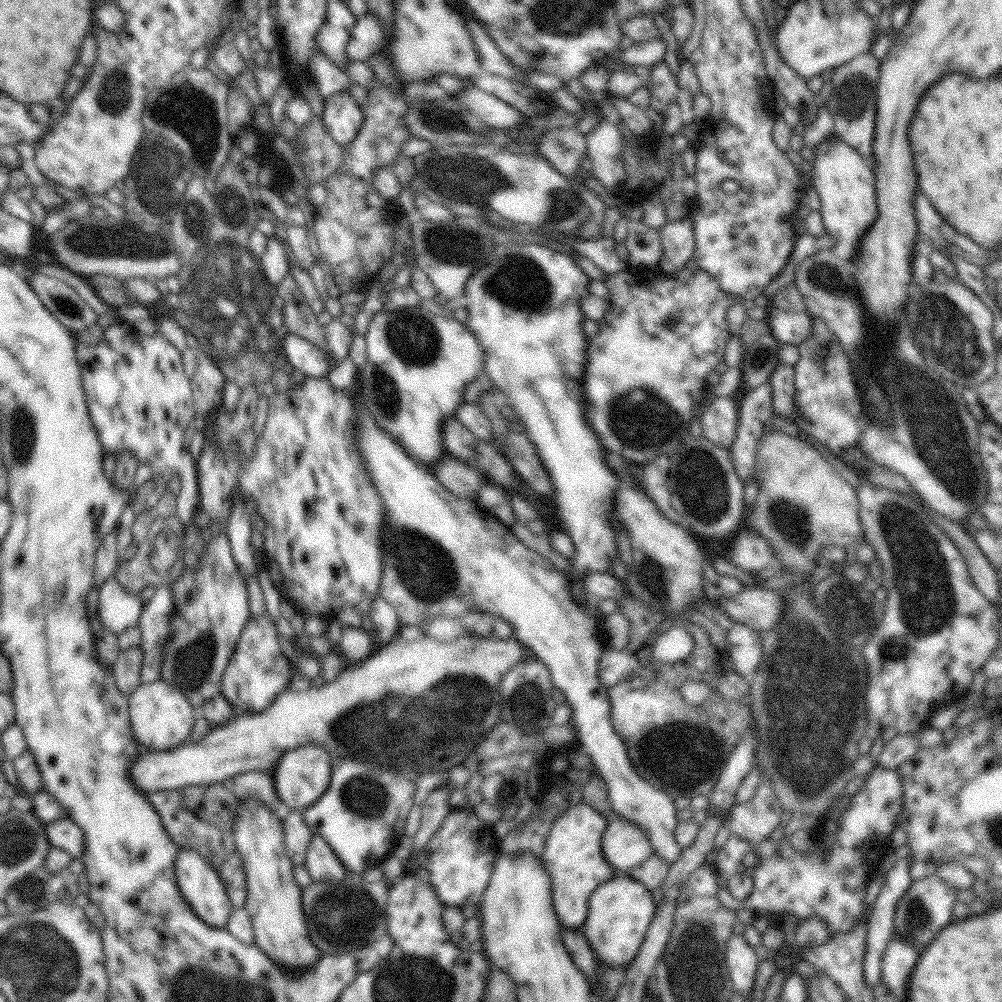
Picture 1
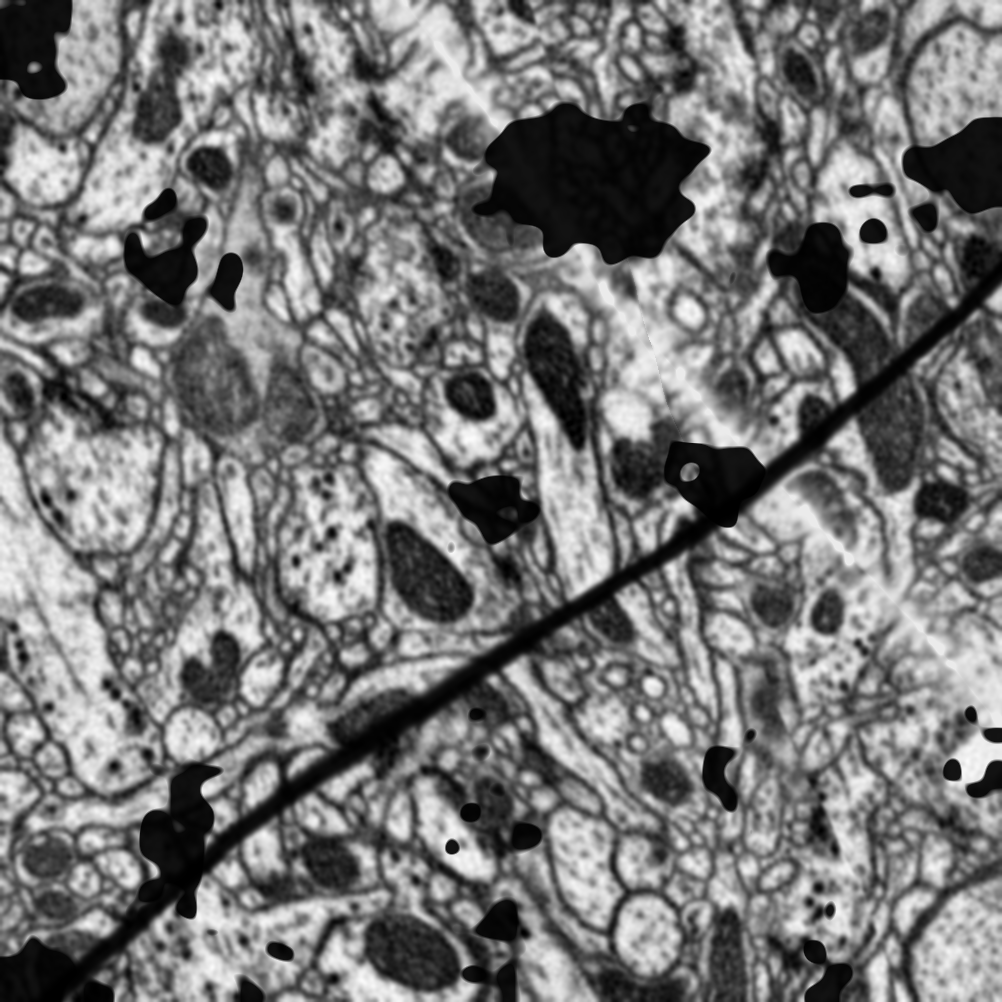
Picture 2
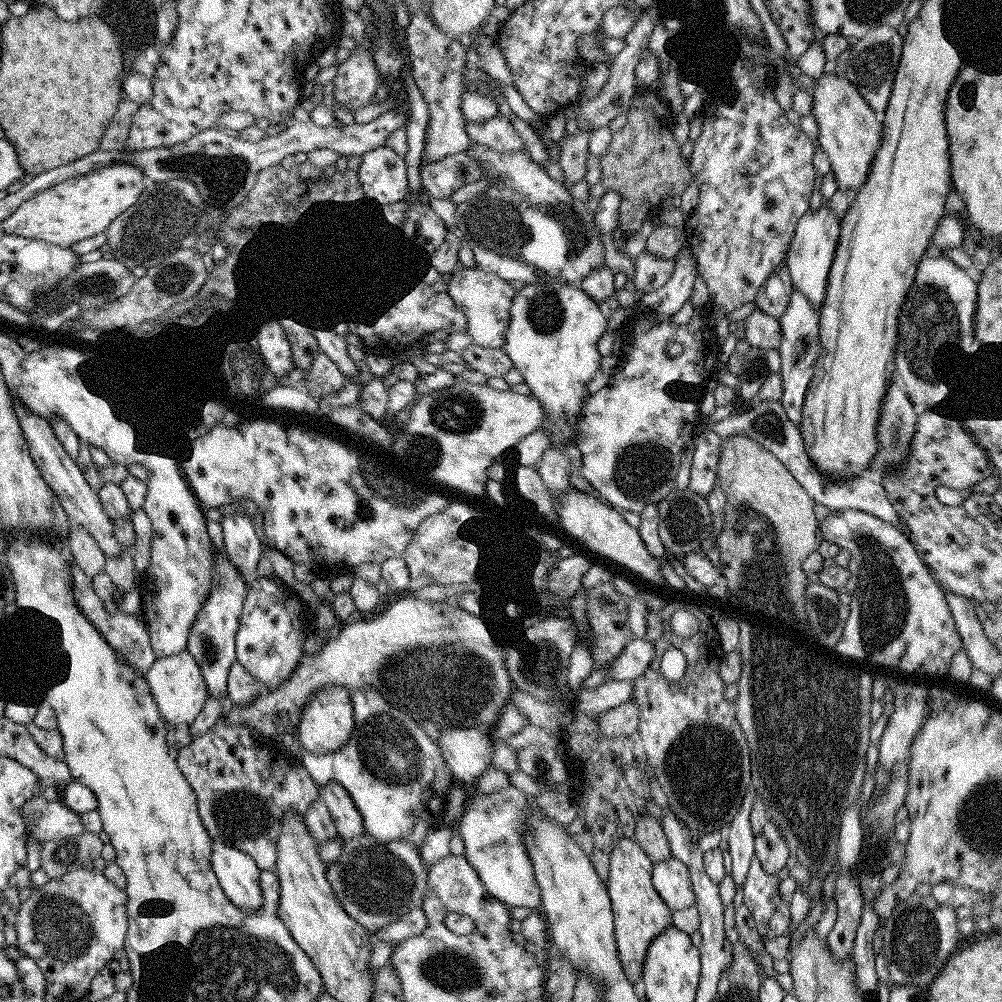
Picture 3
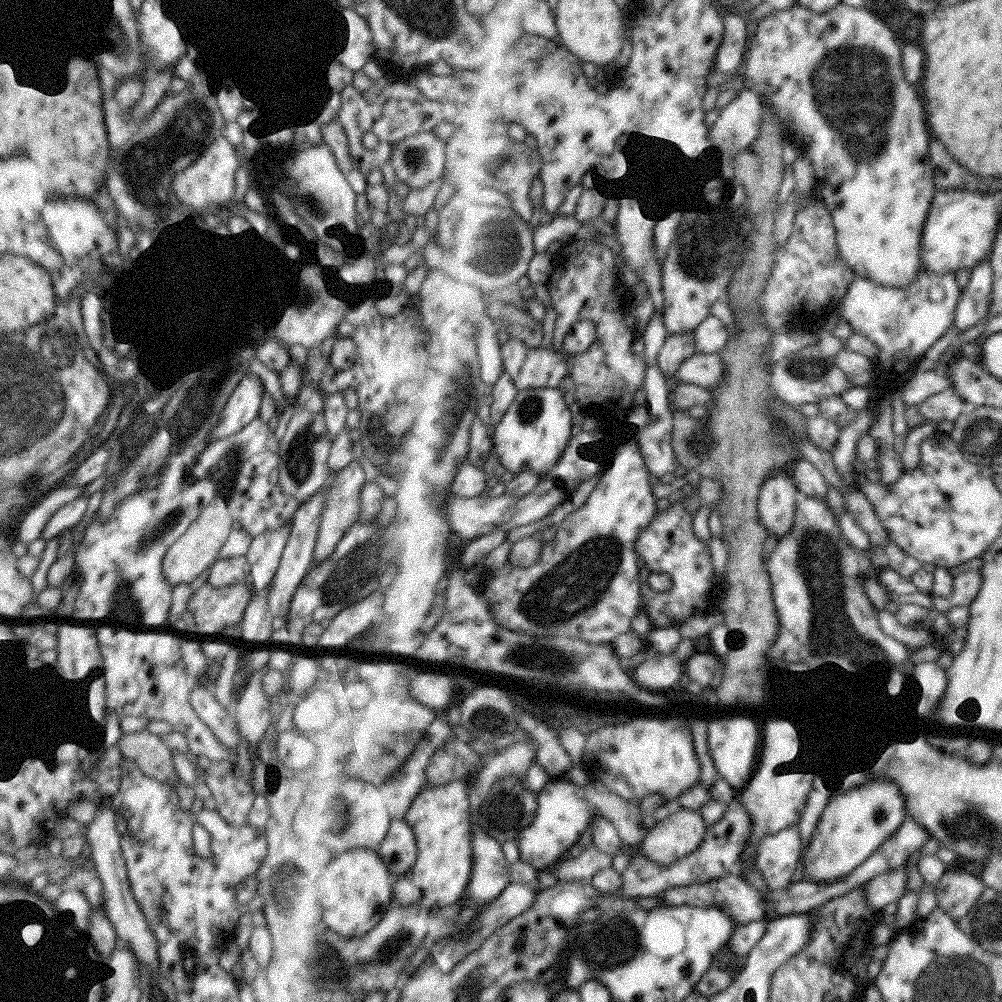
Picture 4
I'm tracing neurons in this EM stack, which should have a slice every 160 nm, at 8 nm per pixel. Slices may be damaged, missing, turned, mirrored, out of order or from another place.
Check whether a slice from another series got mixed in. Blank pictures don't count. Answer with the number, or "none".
none

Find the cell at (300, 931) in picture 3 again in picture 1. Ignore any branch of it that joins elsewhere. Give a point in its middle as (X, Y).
(275, 909)

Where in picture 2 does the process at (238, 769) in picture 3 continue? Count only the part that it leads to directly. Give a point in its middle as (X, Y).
(222, 815)

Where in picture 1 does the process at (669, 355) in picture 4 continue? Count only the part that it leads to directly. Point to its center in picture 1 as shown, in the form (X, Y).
(303, 280)

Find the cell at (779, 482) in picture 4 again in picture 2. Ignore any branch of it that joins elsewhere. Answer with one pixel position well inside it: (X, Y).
(239, 506)

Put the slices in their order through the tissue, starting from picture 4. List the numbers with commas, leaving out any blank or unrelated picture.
4, 2, 1, 3

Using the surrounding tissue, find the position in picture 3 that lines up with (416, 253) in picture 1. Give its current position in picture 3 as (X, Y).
(455, 322)

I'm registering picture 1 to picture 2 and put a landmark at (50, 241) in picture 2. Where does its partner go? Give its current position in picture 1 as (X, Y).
(48, 191)

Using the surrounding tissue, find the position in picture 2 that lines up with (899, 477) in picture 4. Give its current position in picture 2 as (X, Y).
(106, 440)

